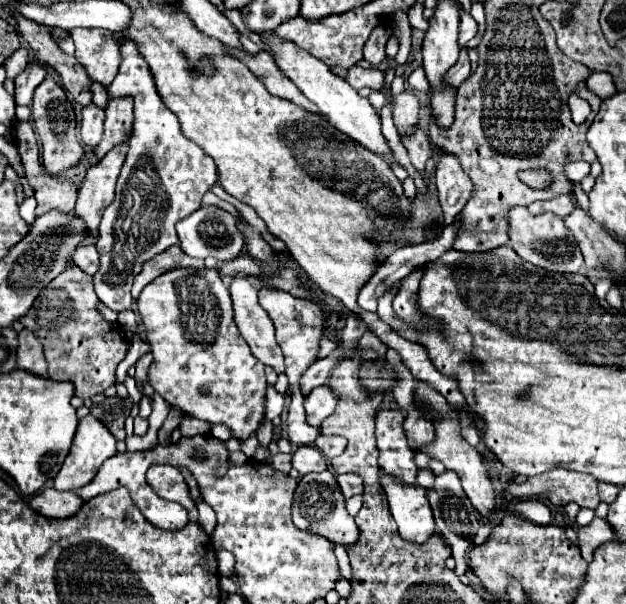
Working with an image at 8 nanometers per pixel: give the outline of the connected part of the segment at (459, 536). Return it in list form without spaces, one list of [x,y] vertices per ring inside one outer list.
[[[446,469],[444,473],[434,475],[434,485],[430,489],[426,489],[426,497],[428,497],[432,513],[434,513],[436,531],[450,543],[452,557],[460,563],[466,557],[466,551],[472,547],[474,535],[480,529],[480,521],[476,517],[476,509],[472,509],[472,505],[468,505],[468,497],[464,497],[460,477],[456,475],[456,471]]]

